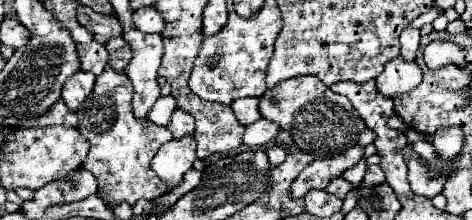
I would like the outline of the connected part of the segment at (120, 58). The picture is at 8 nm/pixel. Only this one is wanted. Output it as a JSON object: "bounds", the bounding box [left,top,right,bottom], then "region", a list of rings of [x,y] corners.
{"bounds":[107,38,133,72],"region":[[[115,38],[113,42],[107,42],[107,50],[109,50],[109,66],[117,72],[123,72],[129,60],[133,58],[131,46],[123,38]]]}

